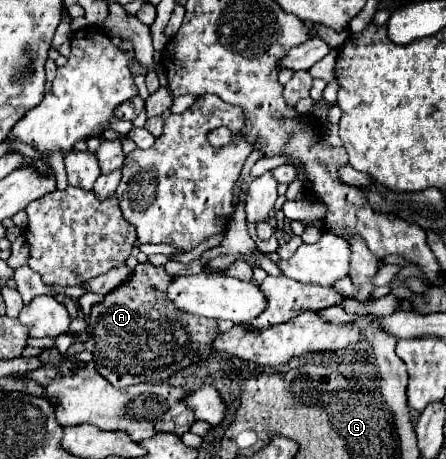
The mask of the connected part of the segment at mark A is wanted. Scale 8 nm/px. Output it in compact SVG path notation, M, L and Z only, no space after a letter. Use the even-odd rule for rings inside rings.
M151 262L137 264L133 274L121 286L111 290L101 302L95 304L95 308L91 308L91 314L87 320L89 338L85 342L71 346L69 350L75 354L83 350L91 352L97 372L105 380L109 380L115 388L125 388L139 382L167 382L179 370L195 362L203 362L211 354L209 344L219 336L217 322L211 318L193 316L173 308L173 304L169 304L167 300L167 284L171 280L173 278L165 272L163 266L153 266Z

